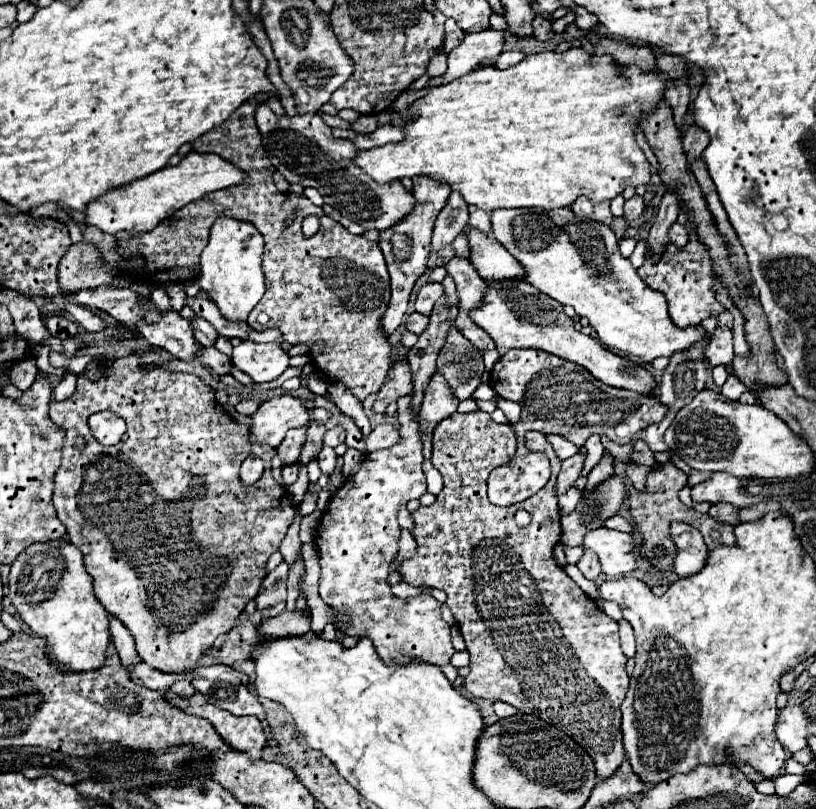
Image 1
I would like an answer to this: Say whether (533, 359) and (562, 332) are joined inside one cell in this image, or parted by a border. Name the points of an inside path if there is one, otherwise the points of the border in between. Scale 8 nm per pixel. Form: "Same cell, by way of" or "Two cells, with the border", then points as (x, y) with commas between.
Two cells, with the border (501, 357), (513, 349), (533, 348), (542, 350), (542, 352), (554, 354), (558, 358), (563, 358), (578, 364), (582, 368), (586, 368), (594, 378)

